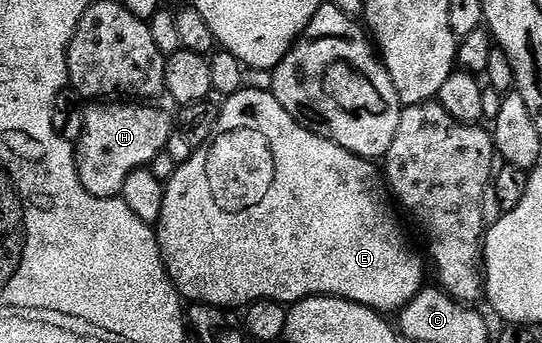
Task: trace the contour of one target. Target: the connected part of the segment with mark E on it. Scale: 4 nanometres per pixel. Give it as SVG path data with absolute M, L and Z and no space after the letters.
M243 89L229 96L221 104L218 124L210 142L195 149L188 162L177 164L174 176L165 184L164 209L161 219L156 224L156 234L162 250L162 264L166 266L174 288L183 300L191 304L207 303L213 307L227 309L245 309L261 299L293 305L302 299L309 299L311 295L332 295L336 299L347 299L370 307L379 313L401 312L402 308L408 306L424 289L426 275L428 279L428 267L424 259L422 264L421 257L410 248L393 209L386 207L384 200L378 199L383 188L374 187L374 167L375 164L371 160L361 159L360 156L345 151L340 145L297 123L284 109L284 105L280 105L280 101L269 91Z

